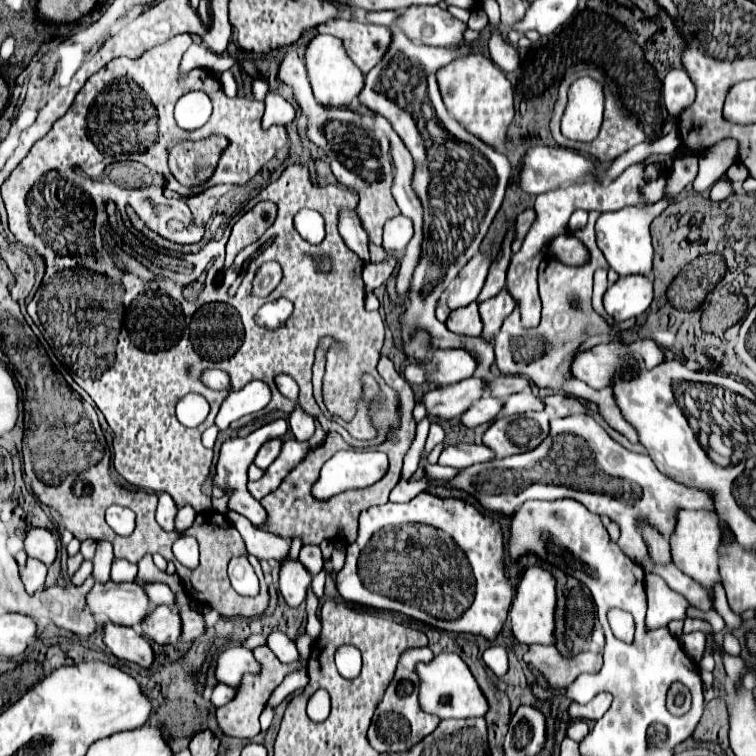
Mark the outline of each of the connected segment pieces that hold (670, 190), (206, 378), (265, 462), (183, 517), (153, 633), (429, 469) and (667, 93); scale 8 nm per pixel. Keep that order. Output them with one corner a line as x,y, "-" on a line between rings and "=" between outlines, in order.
685,155
681,159
675,159
667,177
667,193
665,195
673,195
677,197
677,193
687,187
689,183
695,181
699,171
699,159
695,159
693,155
=
209,369
203,373
203,383
211,389
227,389
229,387
229,376
224,371
=
271,439
271,441
263,443
263,447
259,449
259,455
255,457
255,465
261,469
267,469
279,457
281,445
283,445
283,439
=
185,505
185,507
181,507
179,509
179,513
177,513
177,519
175,519
175,531
185,531
191,523
193,523
193,519
195,519
195,509
193,507
189,507
189,505
=
165,605
155,607
149,619
145,619
143,623
143,637
149,637
159,645
177,643
181,637
181,631
183,631
181,615
=
427,463
425,465
426,479
433,478
448,480
454,478
458,472
459,472
458,469
447,466
440,466
438,464
431,465
=
671,69
663,81
663,101
669,115
677,121
681,113
695,101
695,85
687,71

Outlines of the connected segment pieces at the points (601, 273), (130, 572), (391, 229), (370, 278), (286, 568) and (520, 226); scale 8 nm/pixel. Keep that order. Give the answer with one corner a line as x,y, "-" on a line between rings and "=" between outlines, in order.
597,269
595,273
595,293
593,293
593,307
603,313
603,307
601,307
601,295
607,291
607,271
605,269
=
115,559
113,561
113,569
111,569
111,581
115,583
123,583
123,581
133,581
137,575
137,565
127,563
123,559
=
397,215
395,219
387,221
383,229
383,249
391,253
403,253
407,243
413,237
413,223
411,219
=
387,255
381,263
375,263
375,265
365,265
363,269
363,281
365,281
365,292
373,292
375,287
383,285
389,281
389,277
393,275
395,271
395,265
397,265
397,257
395,255
=
299,561
283,563
279,571
279,589
289,607
299,607
305,601
307,589
311,587
311,579
311,573
=
525,209
523,213
517,215
515,219
515,227
517,227
517,239
525,239
527,231
531,229
531,225
535,223
535,209

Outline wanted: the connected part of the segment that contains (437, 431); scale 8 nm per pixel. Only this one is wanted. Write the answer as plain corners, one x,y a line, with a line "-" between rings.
435,419
435,421
431,423
431,431
429,431
429,437
427,437
427,443
425,443
427,453
429,453
437,443
441,443
443,439
445,439
445,429
443,429
441,423

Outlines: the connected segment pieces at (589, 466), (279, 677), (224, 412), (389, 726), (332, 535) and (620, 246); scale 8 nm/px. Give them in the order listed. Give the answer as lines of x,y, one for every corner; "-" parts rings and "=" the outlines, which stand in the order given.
589,415
551,419
551,435
535,451
471,465
449,481
449,485
473,495
483,509
505,515
515,513
529,499
575,499
591,513
607,515
619,525
621,539
617,545
637,563
643,563
647,557
647,543
641,529
643,523
661,535
671,535
675,531
675,515
679,509
703,509
717,515
711,491
687,487
669,479
655,467
649,455
627,451
=
257,647
255,651
255,659
261,663
261,675
245,675
241,685
237,687
237,695
231,703
223,705
217,709
217,721
219,721
219,727
223,729
225,735
229,737
243,737
243,739
253,739
261,727
259,727
259,715
263,711
263,707
267,705
271,693
275,691
275,687
283,681
283,677
293,671
293,669
303,669
305,663
301,665
295,665
295,667
287,667
283,663
279,663
279,659
273,655
273,651
269,647
=
251,381
239,393
229,393
229,397
223,401
217,413
215,423
219,429
227,429
239,417
265,409
269,401
271,401
269,385
263,381
=
419,647
405,651
399,659
399,667
395,671
395,679
389,683
383,701
379,703
375,711
375,723
373,731
369,731
369,741
379,753
389,753
389,751
407,751
411,749
417,741
427,737
435,727
441,723
437,715
425,713
419,705
419,675
415,673
415,667
419,663
431,661
435,655
429,647
=
387,357
379,359
377,365
379,375
385,379
385,383
389,387
393,387
399,395
401,395
401,429
397,433
389,433
389,439
377,447
377,451
383,451
389,455
389,471
385,473
383,479
379,479
375,485
361,489
361,491
345,491
343,495
337,495
335,499
329,499
327,503
319,503
315,499
309,497
309,485
315,483
315,479
319,477
319,471
323,467
323,463
327,459
331,459
335,455
335,451
341,449
349,449
349,445
345,443
345,439
339,439
339,433
327,433
327,439
323,445
311,449
311,453
307,455
307,459
303,459
303,463
299,463
299,467
295,467
285,479
283,483
269,495
265,495
261,499
263,507
267,509
269,515
269,523
267,527
261,527
265,531
271,531
275,535
281,537
301,537
303,543
311,543
311,545
321,545
321,541
345,541
345,543
355,543
357,539
357,517
361,511
373,507
373,505
383,505
389,499
391,489
397,485
399,477
401,477
401,467
403,467
403,457
407,455
413,439
415,439
415,429
417,423
413,419
413,409
415,409
415,393
411,389
411,385
407,383
407,379
403,375
399,375
393,367
393,363
=
661,199
649,207
625,207
621,211
613,213
601,213
595,231
597,231
597,247
605,255
609,267
623,275
649,275
651,273
651,261
653,261
653,247
651,247
651,235
649,225
653,217
657,217
673,199

